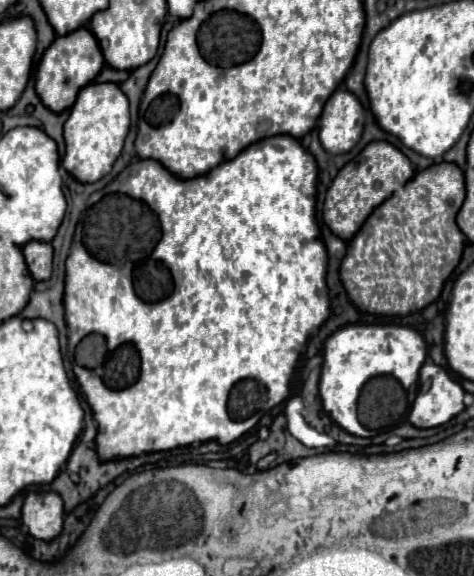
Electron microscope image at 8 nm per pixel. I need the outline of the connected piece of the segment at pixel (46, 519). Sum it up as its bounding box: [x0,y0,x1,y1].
[22,490,64,540]

